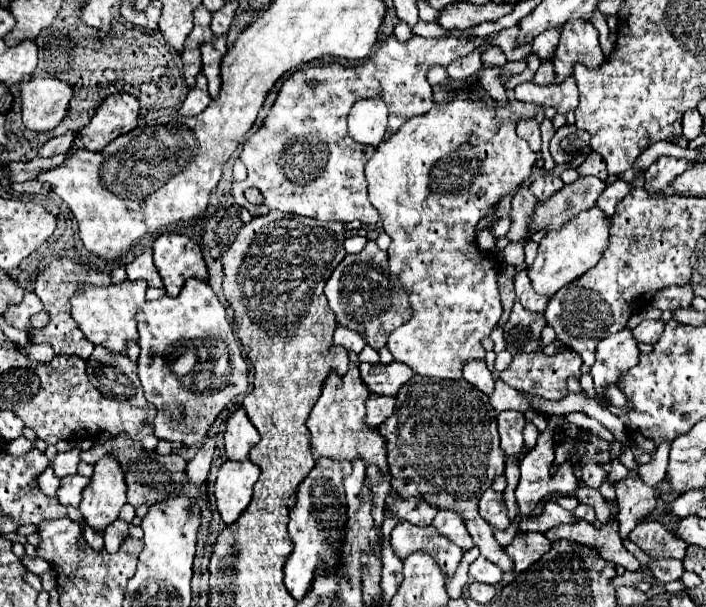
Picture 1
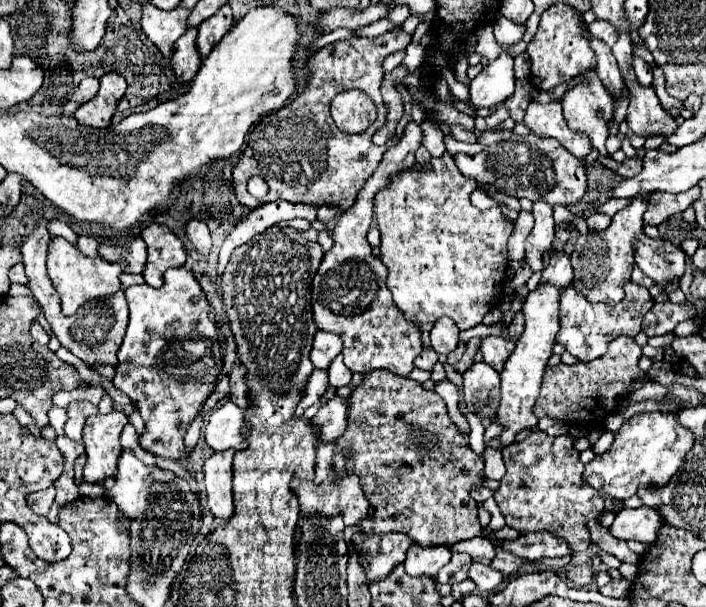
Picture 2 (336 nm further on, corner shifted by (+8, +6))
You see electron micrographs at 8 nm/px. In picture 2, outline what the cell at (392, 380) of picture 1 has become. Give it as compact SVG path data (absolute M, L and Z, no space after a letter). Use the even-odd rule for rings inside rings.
M336 395L326 405L320 407L316 417L312 419L320 427L320 441L338 439L346 431L348 407L350 407L350 395L346 397Z

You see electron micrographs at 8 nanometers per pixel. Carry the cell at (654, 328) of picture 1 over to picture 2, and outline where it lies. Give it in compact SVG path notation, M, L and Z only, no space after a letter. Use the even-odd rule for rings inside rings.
M620 335L608 345L608 353L588 361L588 363L576 363L576 365L564 365L558 363L556 367L546 367L542 385L540 385L540 397L534 405L534 415L538 419L542 417L554 417L572 421L574 425L582 425L586 429L602 429L604 417L614 411L614 407L624 399L626 385L634 377L644 375L638 369L638 359L642 357L642 351L634 337Z

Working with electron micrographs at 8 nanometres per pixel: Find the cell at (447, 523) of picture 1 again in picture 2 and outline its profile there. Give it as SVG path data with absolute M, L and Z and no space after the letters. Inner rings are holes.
M414 543L406 553L404 567L406 573L412 577L420 577L420 575L436 577L436 573L450 561L450 557L452 557L452 549L446 545L422 547Z

